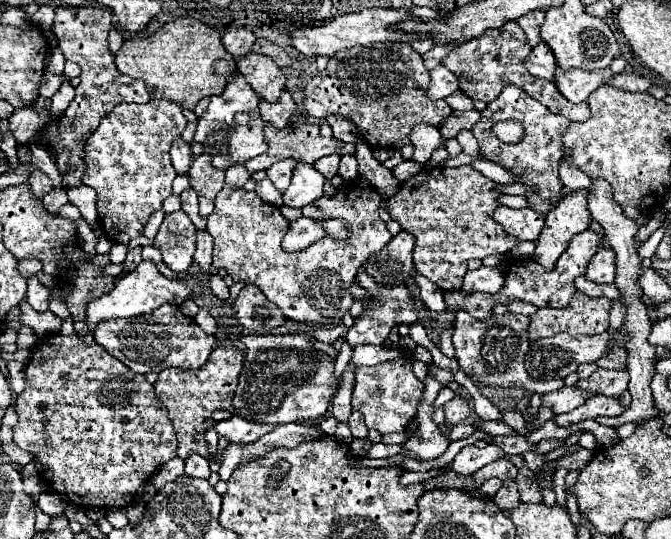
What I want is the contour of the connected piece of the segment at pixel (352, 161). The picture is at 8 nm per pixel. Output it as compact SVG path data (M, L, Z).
M341 156L339 174L341 174L341 178L345 178L345 180L355 180L355 178L359 176L357 158L355 158L355 156Z

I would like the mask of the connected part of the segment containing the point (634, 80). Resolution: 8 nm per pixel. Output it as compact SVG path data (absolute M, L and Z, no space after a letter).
M615 74L611 80L607 80L609 86L613 88L621 88L621 90L631 90L631 92L647 92L651 82L643 76L637 74Z

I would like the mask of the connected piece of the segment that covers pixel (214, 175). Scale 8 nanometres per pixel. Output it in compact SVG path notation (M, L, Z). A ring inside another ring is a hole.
M201 154L189 170L189 180L191 188L199 194L199 212L203 218L207 218L213 212L213 200L217 192L225 186L225 172L211 164L211 156Z

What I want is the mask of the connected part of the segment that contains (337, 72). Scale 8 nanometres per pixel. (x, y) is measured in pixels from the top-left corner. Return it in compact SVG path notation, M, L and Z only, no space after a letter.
M387 42L387 44L369 44L359 48L349 48L347 52L337 52L329 58L329 64L323 72L319 72L307 86L305 86L305 108L309 116L315 118L327 118L331 114L345 116L351 120L361 140L365 140L371 148L389 148L393 142L409 136L409 130L419 124L427 122L433 126L439 126L441 120L445 120L451 114L451 108L443 102L431 102L425 96L425 90L429 86L431 78L423 64L421 54L417 54L411 44L407 42Z

